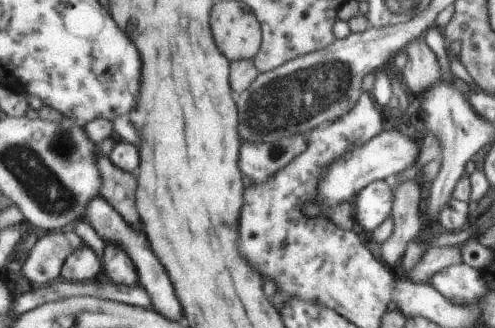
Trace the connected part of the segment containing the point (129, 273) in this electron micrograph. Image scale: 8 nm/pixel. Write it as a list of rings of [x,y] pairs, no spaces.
[[[105,243],[104,272],[105,279],[118,285],[140,285],[140,275],[136,263],[129,257],[123,246],[117,243]]]

